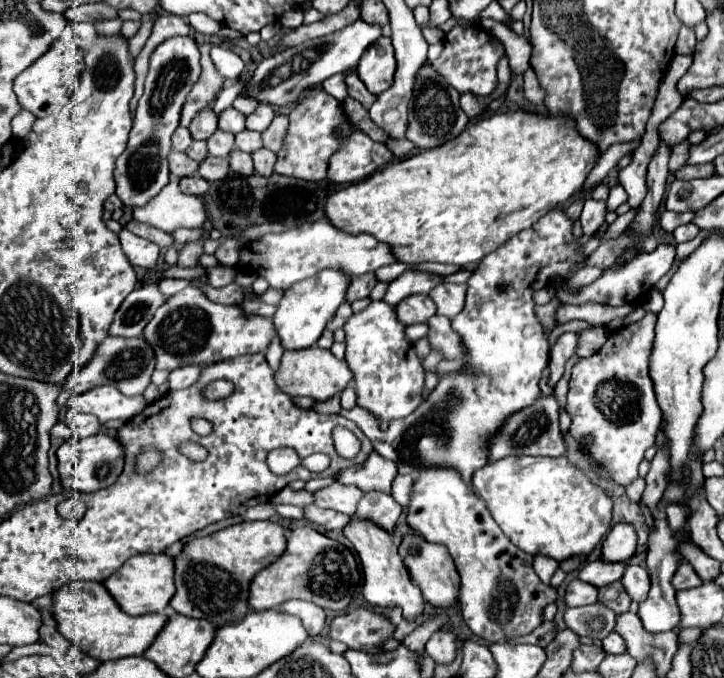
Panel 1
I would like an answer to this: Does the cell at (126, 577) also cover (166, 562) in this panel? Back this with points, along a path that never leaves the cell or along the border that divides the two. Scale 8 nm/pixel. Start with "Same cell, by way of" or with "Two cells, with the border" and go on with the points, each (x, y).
Same cell, by way of (145, 570)

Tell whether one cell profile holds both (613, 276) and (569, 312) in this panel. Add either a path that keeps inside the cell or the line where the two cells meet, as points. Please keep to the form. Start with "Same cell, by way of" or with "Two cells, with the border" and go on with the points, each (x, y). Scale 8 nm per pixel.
Two cells, with the border (562, 305), (582, 304), (587, 303), (588, 301), (597, 301), (598, 303), (610, 304), (614, 307), (617, 307), (626, 304), (638, 303)

